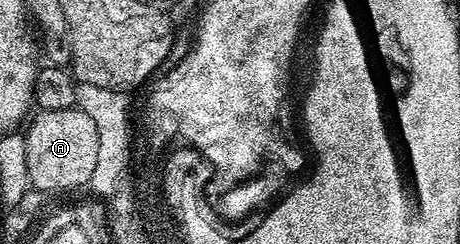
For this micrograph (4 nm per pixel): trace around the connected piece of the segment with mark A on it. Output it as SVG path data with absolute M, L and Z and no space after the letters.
M75 107L68 111L35 112L25 126L24 136L28 175L35 190L47 191L51 186L72 185L78 182L89 186L92 170L99 161L100 143L96 139L96 123L88 119L84 110Z

